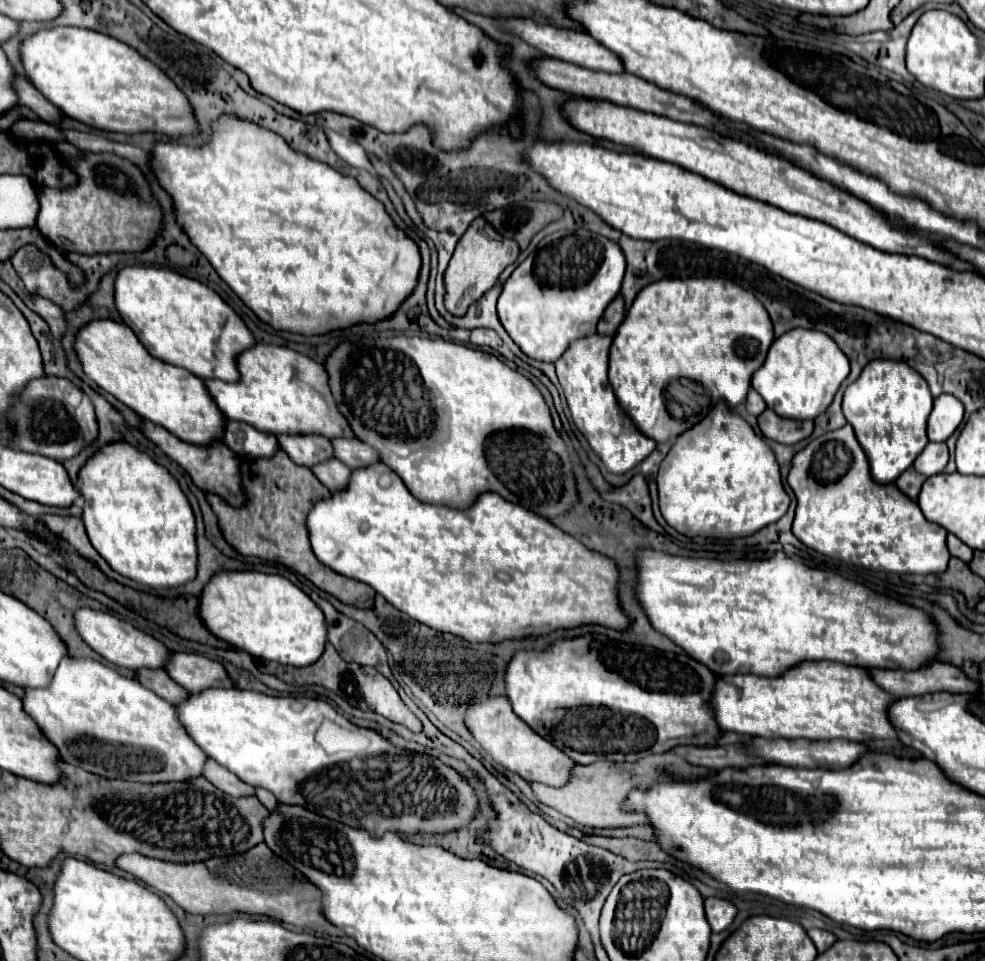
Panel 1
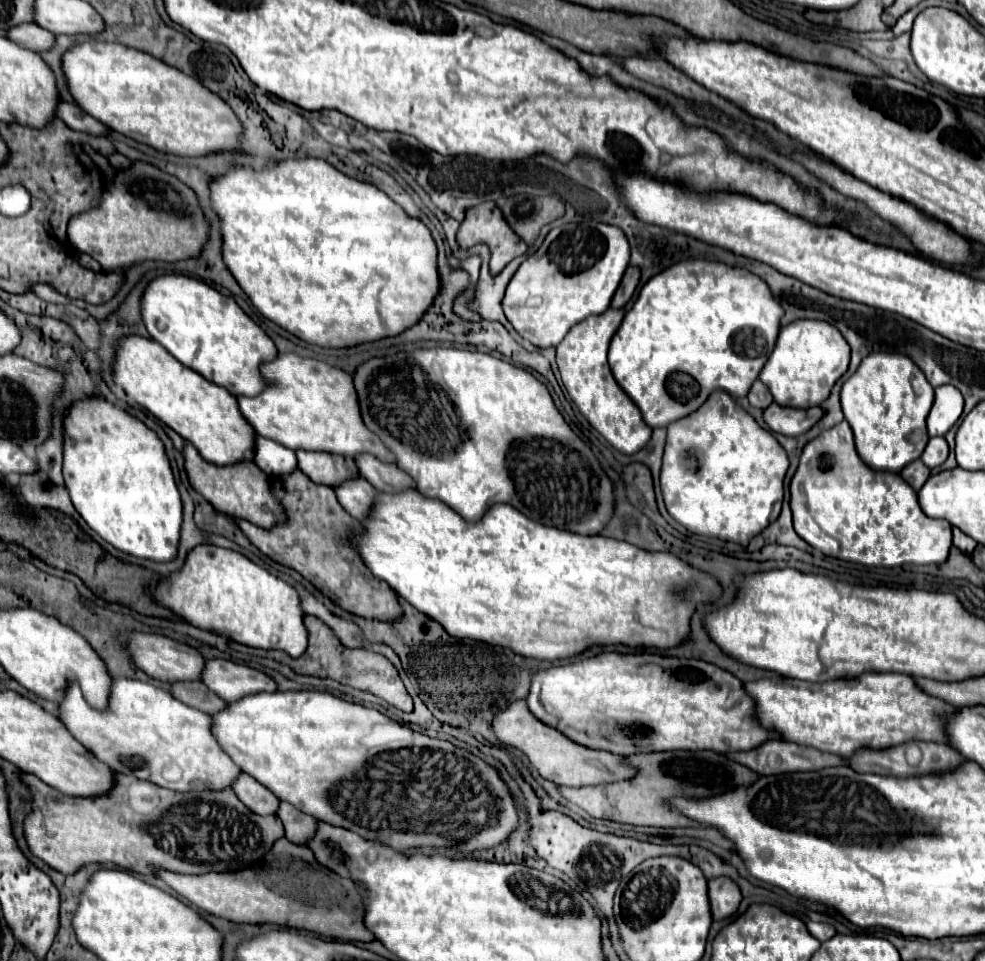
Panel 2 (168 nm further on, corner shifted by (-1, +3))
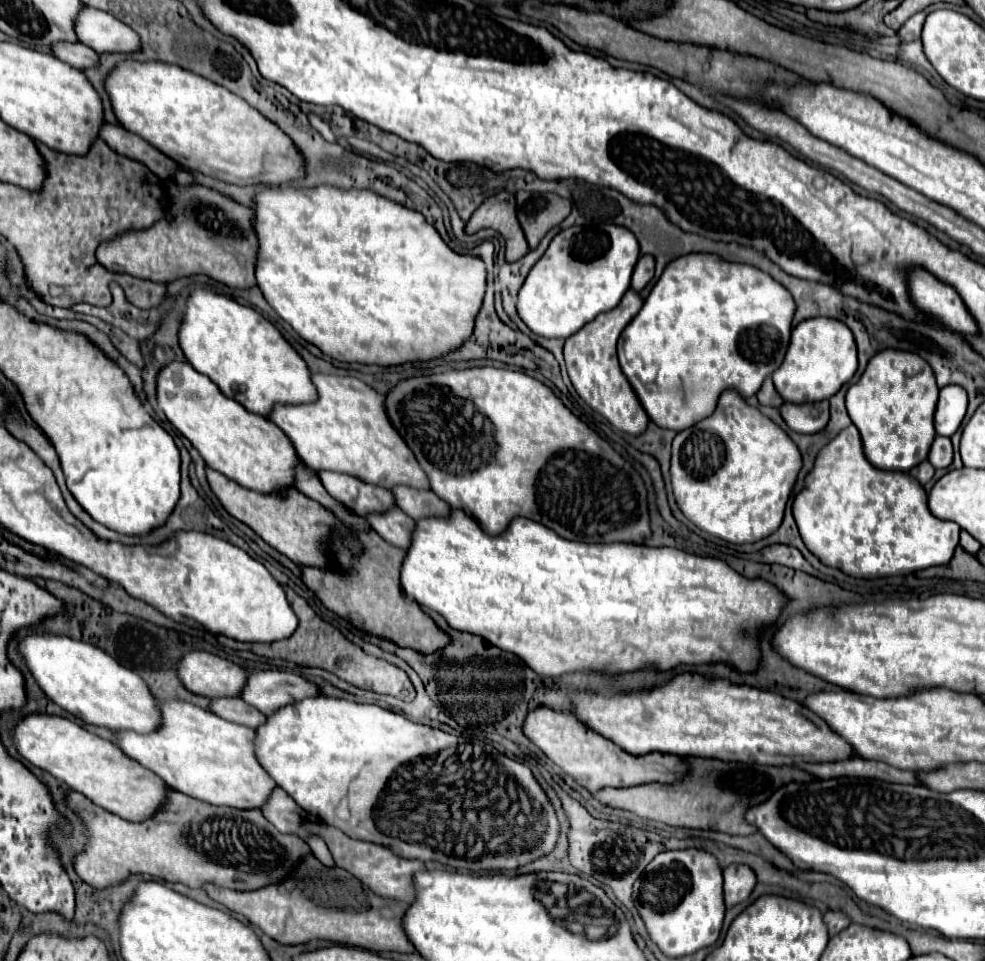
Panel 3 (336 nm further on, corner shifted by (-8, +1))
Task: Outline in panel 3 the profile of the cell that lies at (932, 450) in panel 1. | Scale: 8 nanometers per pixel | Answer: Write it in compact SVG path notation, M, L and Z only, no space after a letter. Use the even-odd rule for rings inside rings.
M935 437L931 451L929 451L929 461L933 467L949 467L953 461L953 445L949 437Z

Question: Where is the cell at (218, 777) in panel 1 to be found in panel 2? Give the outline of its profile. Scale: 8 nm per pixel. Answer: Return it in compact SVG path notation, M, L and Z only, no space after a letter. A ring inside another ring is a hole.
M240 773L232 783L236 797L258 815L272 815L278 809L278 797L262 787L254 777Z

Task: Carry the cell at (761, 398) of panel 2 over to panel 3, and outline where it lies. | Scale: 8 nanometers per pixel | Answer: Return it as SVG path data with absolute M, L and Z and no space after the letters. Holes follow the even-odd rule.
M767 377L767 381L763 381L763 385L761 385L759 393L757 393L757 399L759 399L761 405L771 405L771 407L781 407L783 405L783 399L775 391L771 377Z

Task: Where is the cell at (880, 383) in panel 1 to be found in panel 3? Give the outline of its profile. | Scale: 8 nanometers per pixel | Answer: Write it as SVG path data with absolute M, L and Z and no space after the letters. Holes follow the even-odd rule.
M885 349L867 365L861 379L847 391L847 413L859 429L871 465L885 471L909 471L927 459L935 439L933 413L939 387L933 369L911 351Z

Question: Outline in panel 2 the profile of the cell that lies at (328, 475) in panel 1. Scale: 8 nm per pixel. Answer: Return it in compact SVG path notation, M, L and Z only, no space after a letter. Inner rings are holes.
M360 475L340 483L334 487L336 497L340 505L354 517L354 519L366 519L372 507L372 501L376 497L376 489Z

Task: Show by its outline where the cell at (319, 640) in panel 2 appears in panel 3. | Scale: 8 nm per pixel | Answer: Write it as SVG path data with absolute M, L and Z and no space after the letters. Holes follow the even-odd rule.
M285 585L285 593L287 593L287 599L289 599L289 605L293 607L297 619L299 619L299 625L295 629L295 633L289 637L289 639L283 639L283 641L275 641L275 643L237 643L225 635L217 635L217 641L221 645L227 645L227 647L235 647L235 649L249 649L253 653L257 653L257 645L259 645L259 655L263 657L269 657L269 659L287 659L287 661L293 661L297 665L303 665L303 667L319 667L319 669L325 669L329 673L335 673L337 677L345 679L347 683L359 687L359 689L367 689L367 691L373 691L373 693L381 693L381 695L393 695L393 697L399 697L403 701L411 701L415 699L415 689L407 677L405 671L401 671L399 667L383 661L383 659L377 659L373 655L367 655L361 647L357 647L355 643L351 643L339 629L335 629L331 623L323 621L309 605L303 597L299 597L291 587Z

